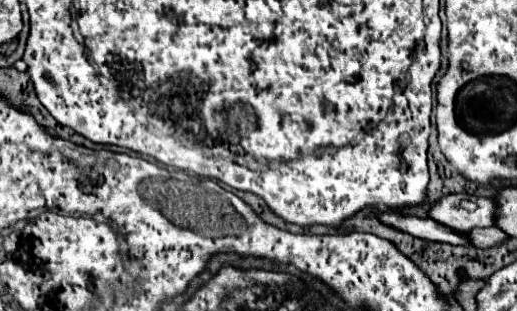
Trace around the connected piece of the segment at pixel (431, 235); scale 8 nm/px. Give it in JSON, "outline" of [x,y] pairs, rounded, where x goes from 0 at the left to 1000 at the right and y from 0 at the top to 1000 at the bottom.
{"outline":[[[737,685],[733,691],[745,723],[760,723],[772,743],[783,743],[799,762],[826,768],[826,775],[849,775],[849,781],[868,781],[868,788],[911,788],[896,749],[884,749],[849,711],[838,704],[810,704],[810,698],[776,698],[764,685]]]}

